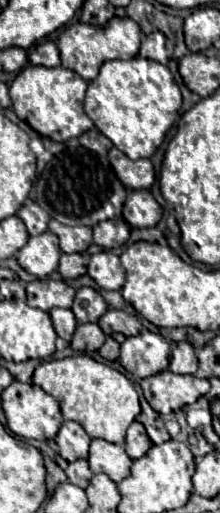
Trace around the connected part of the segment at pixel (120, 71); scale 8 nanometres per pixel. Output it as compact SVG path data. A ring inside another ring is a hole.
M140 57L104 63L100 75L90 81L84 99L86 115L130 159L154 155L174 125L180 107L182 95L168 67Z

